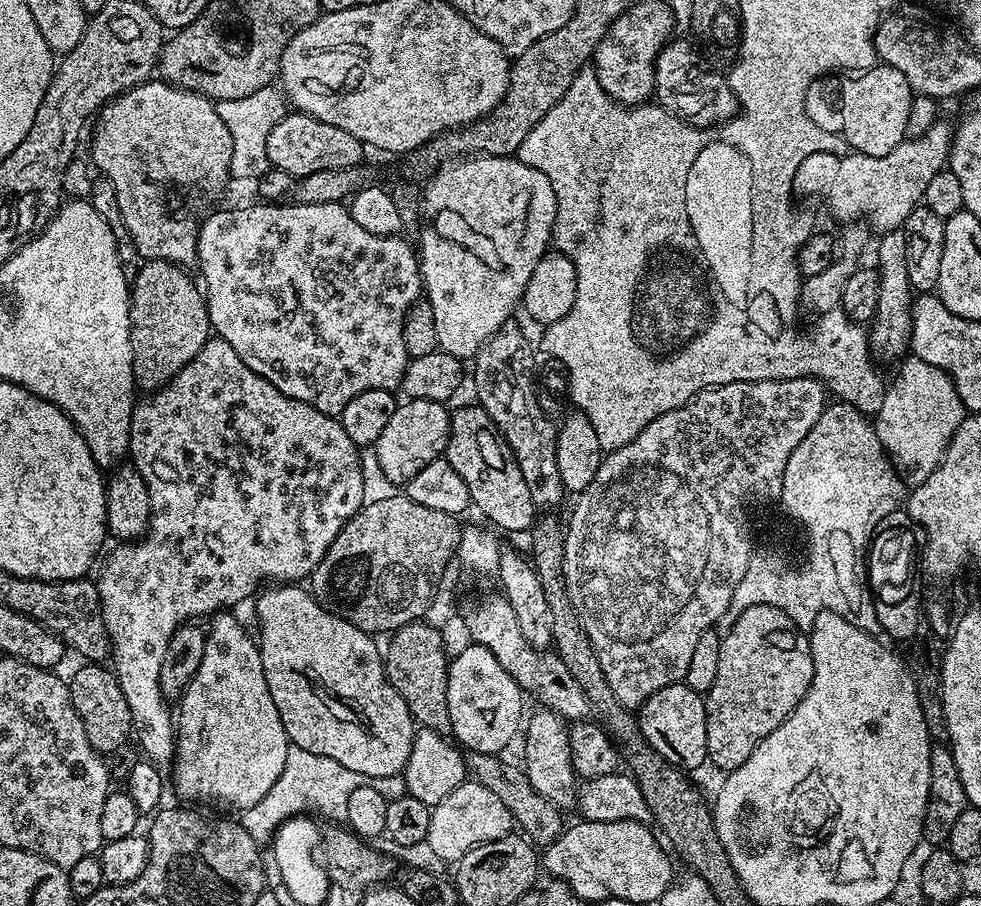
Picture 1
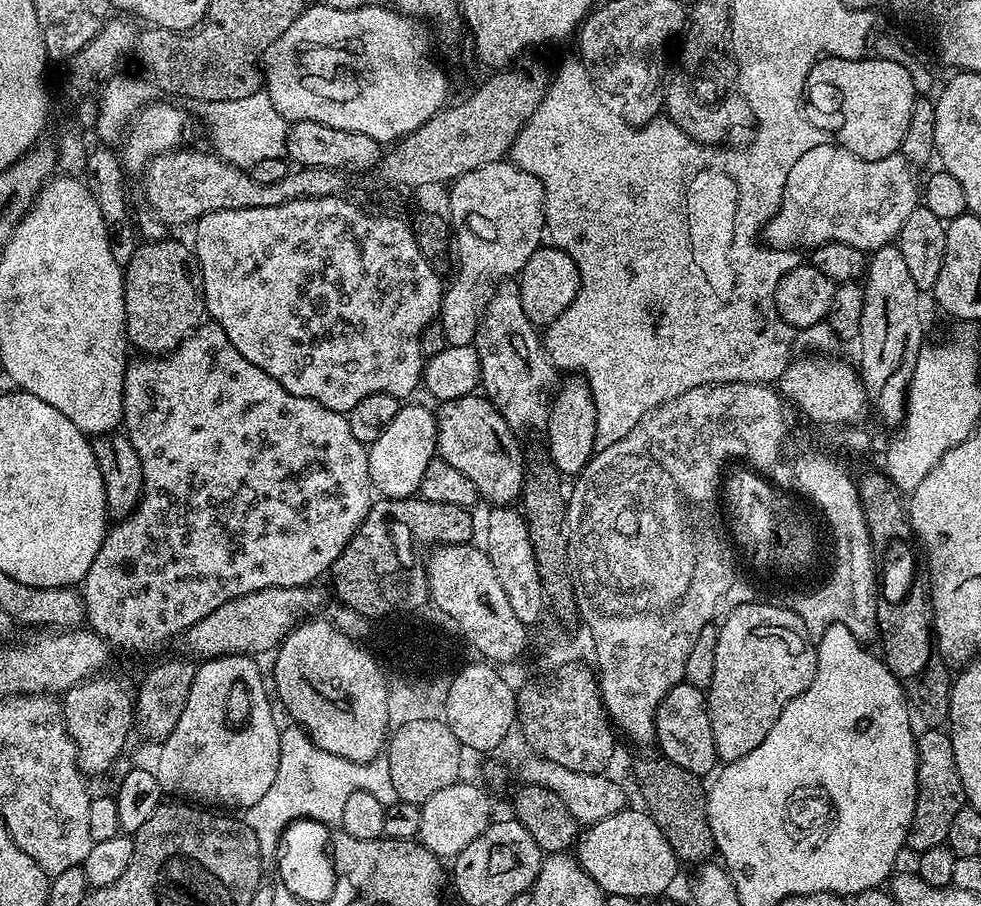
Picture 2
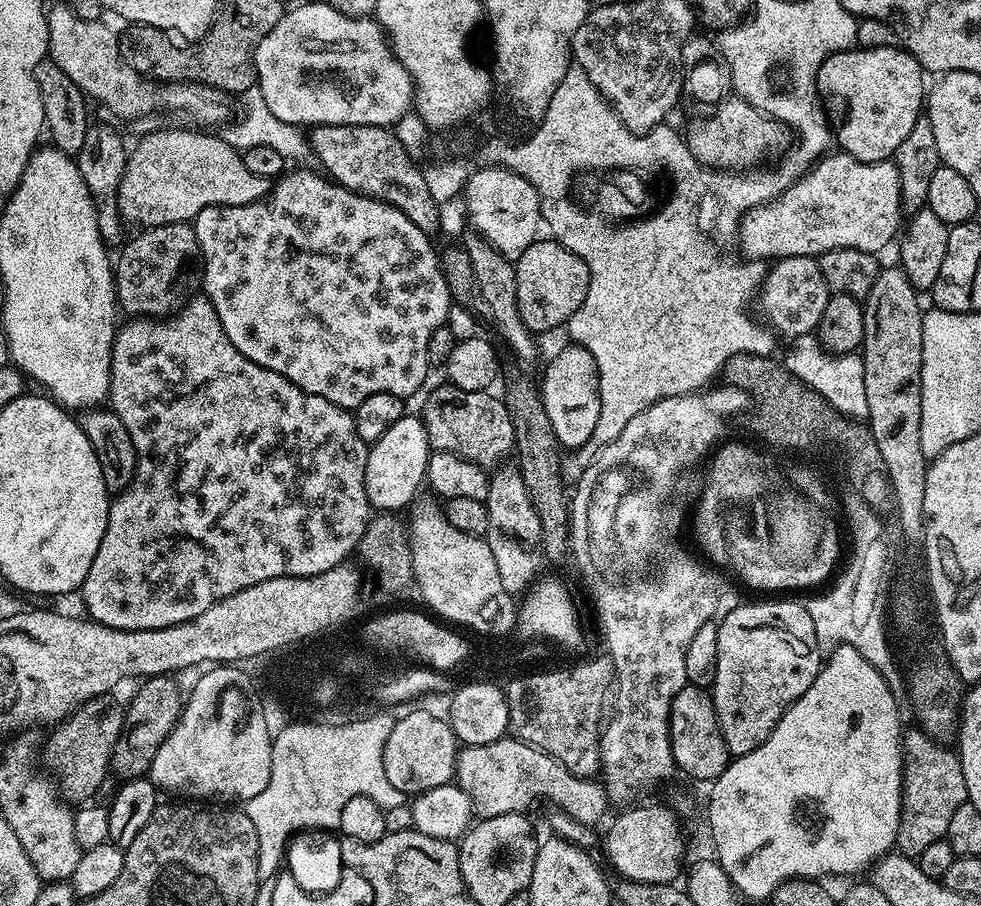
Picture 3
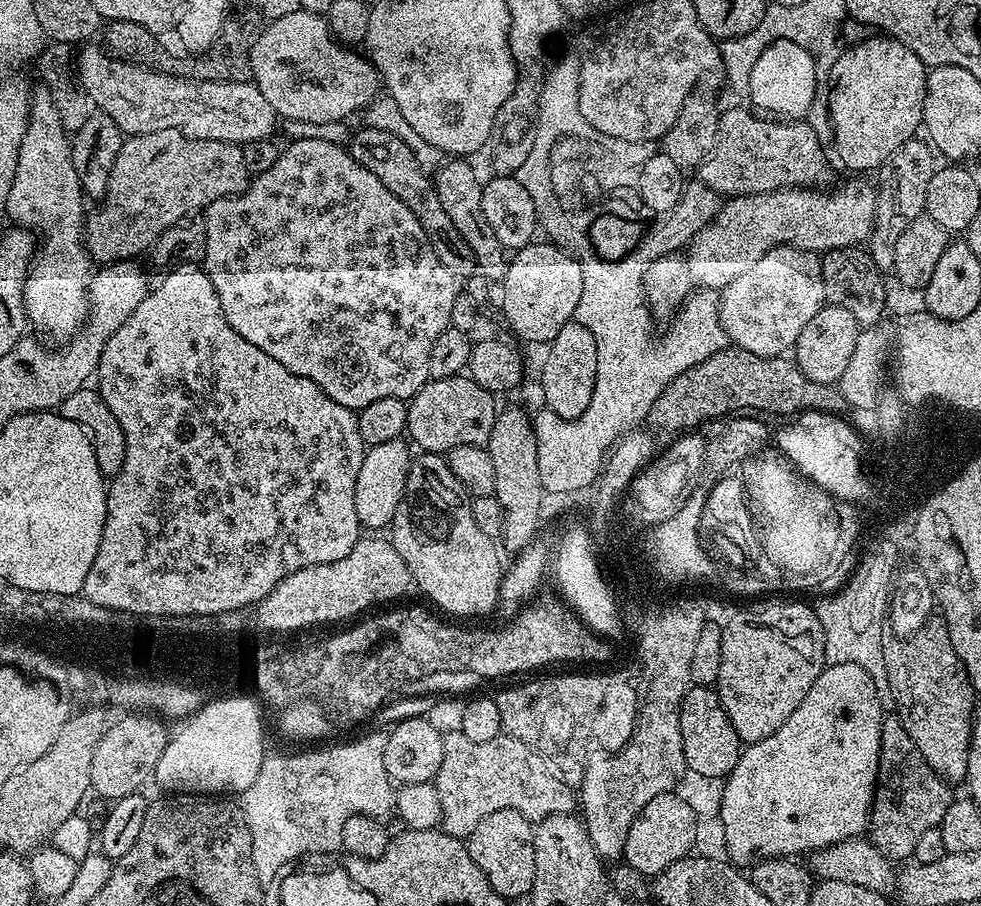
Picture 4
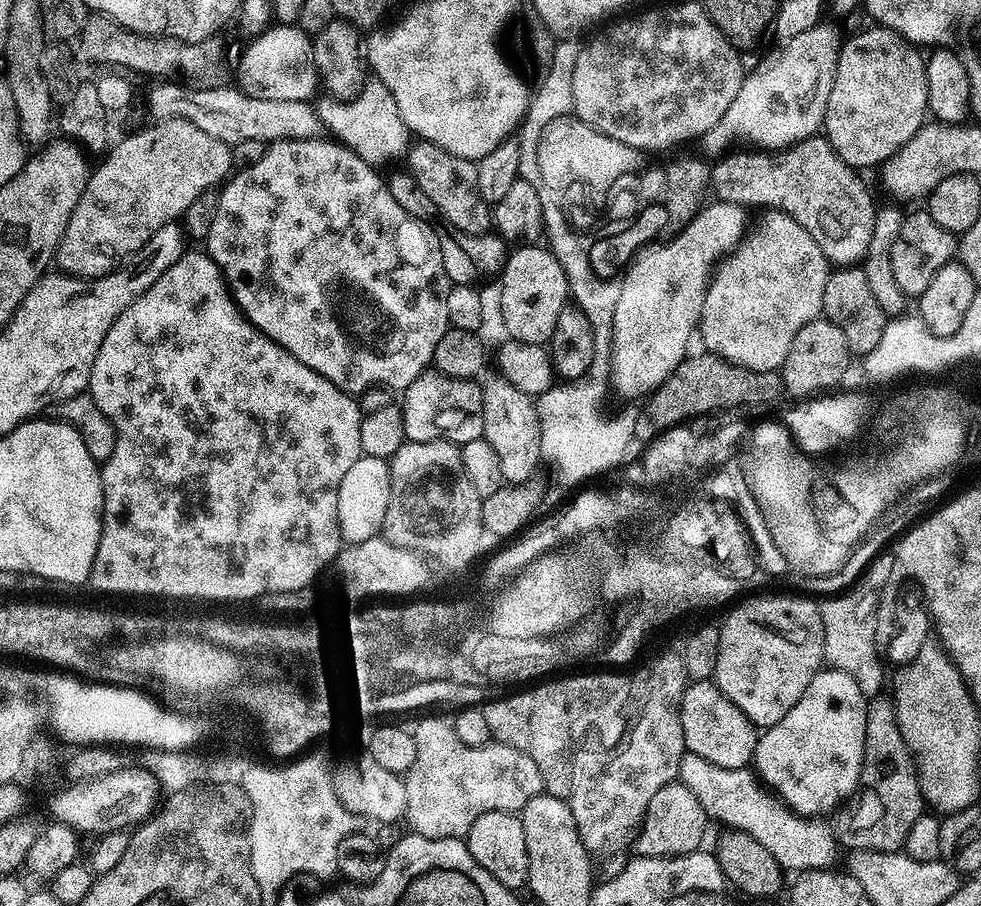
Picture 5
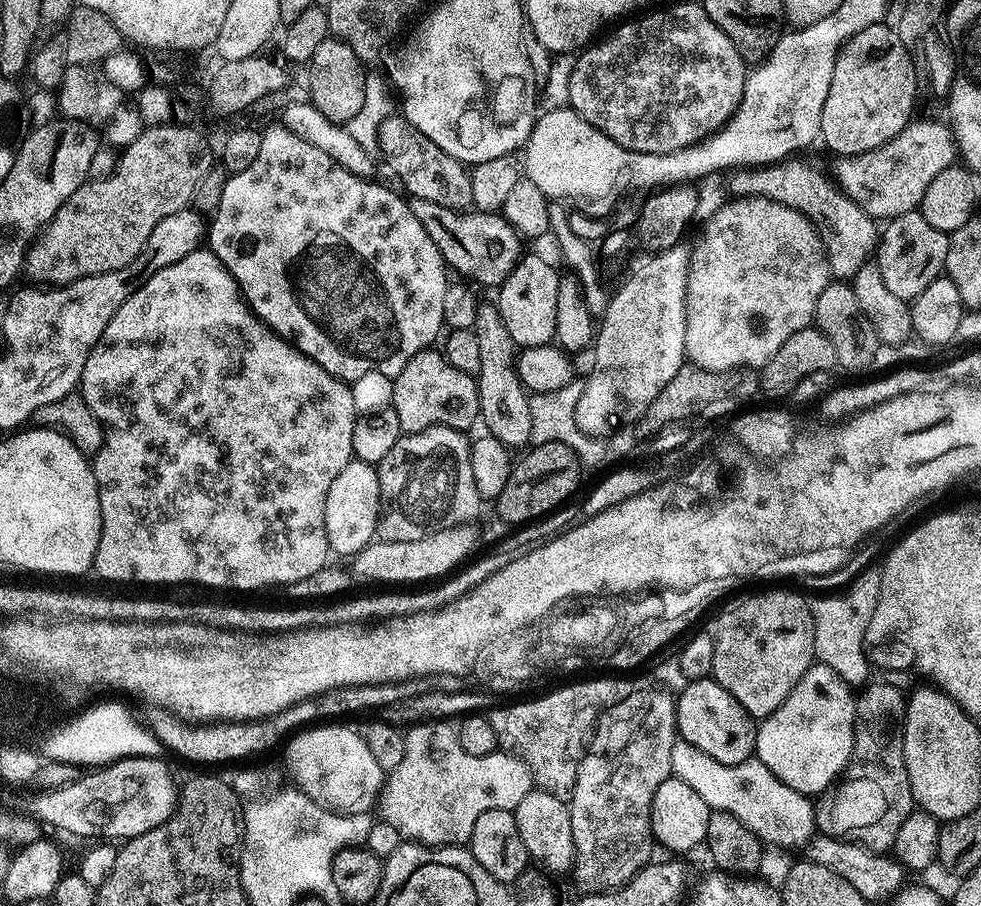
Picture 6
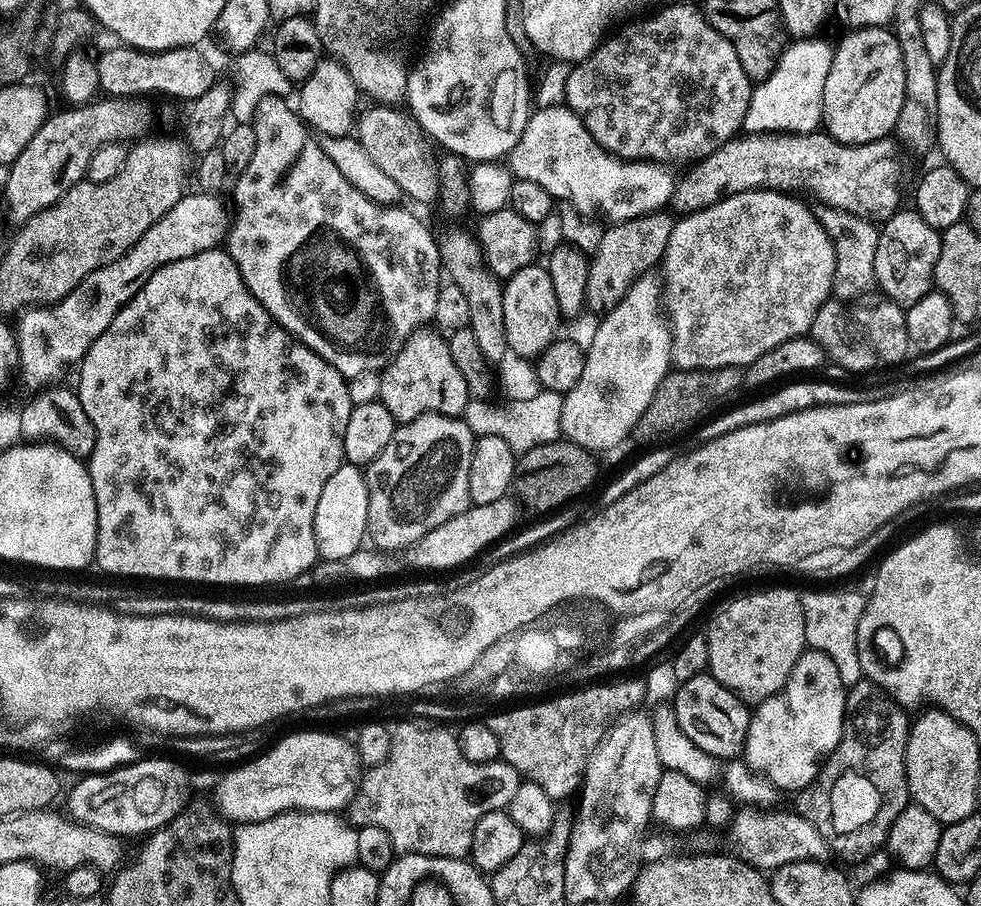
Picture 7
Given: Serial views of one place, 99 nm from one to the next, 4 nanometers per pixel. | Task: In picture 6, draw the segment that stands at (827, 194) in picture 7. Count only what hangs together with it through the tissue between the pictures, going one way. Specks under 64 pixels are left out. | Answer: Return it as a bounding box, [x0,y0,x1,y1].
[836,118,958,222]

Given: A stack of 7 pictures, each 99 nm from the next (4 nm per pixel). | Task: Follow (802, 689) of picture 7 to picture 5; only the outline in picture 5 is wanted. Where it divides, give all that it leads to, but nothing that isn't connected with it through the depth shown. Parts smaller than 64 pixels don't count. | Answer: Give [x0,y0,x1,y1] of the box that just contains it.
[754,666,869,818]

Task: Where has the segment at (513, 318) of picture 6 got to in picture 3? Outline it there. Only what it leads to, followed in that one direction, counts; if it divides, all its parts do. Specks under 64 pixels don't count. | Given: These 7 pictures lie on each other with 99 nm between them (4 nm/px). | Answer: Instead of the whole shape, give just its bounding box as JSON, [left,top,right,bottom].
[514,239,590,334]

